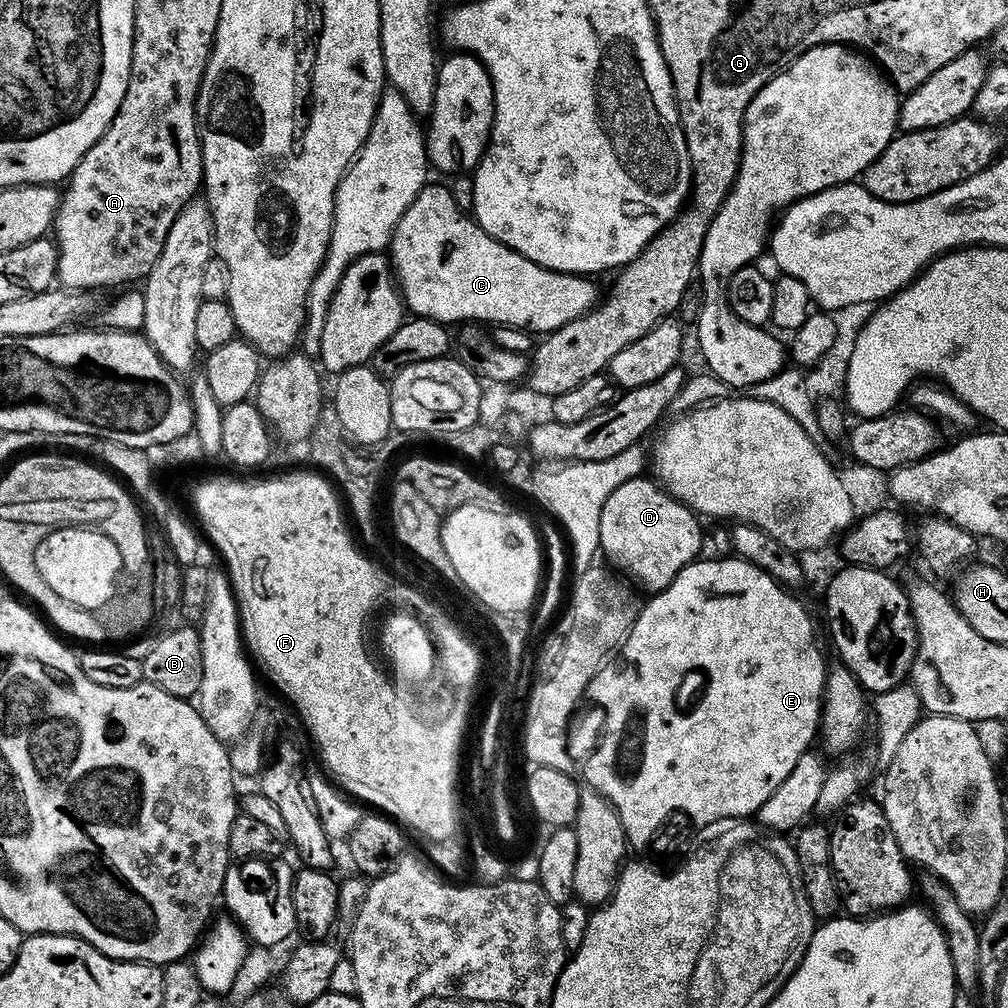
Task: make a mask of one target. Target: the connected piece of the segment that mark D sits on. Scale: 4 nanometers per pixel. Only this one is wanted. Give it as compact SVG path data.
M646 476L632 477L611 492L602 508L599 519L601 553L634 576L649 592L657 592L701 553L699 522L691 508L669 495L659 483Z

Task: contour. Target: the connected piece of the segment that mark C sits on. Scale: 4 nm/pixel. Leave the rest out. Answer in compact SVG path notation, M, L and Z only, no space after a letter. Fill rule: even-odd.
M429 182L397 222L390 243L390 263L405 309L412 316L439 320L445 326L483 322L547 334L585 316L597 303L596 288L587 275L555 272L530 262L530 258L486 234L465 212L450 189Z

